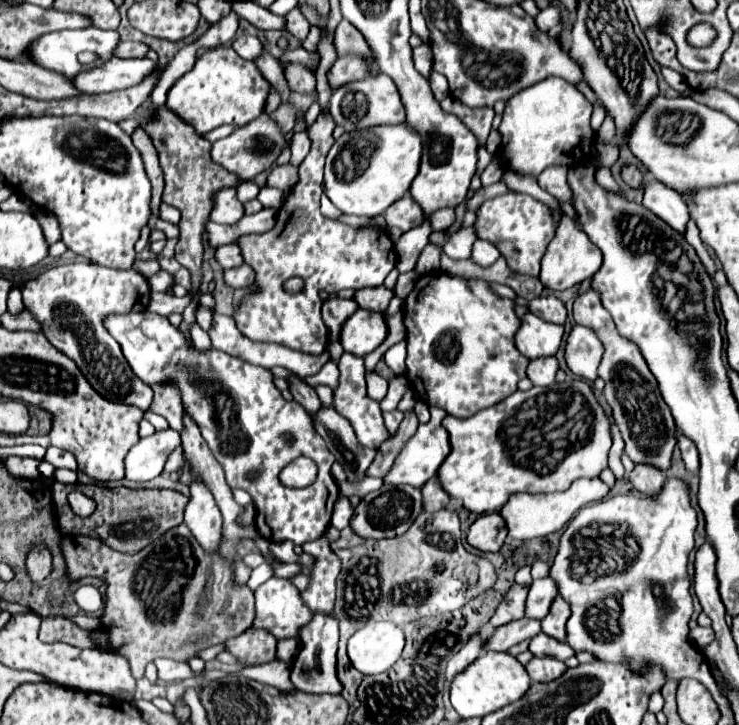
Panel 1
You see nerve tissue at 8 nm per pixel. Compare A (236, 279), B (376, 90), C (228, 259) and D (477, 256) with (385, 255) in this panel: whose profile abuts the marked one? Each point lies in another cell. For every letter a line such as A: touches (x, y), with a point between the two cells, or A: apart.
A: touches (252, 269)
B: touches (331, 117)
C: touches (240, 252)
D: apart

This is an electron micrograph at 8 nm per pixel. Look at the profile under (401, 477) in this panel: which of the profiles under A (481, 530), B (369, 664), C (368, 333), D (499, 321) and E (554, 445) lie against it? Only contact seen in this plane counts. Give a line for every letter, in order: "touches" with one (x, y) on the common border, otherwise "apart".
A: apart
B: apart
C: apart
D: touches (440, 408)
E: touches (448, 441)

